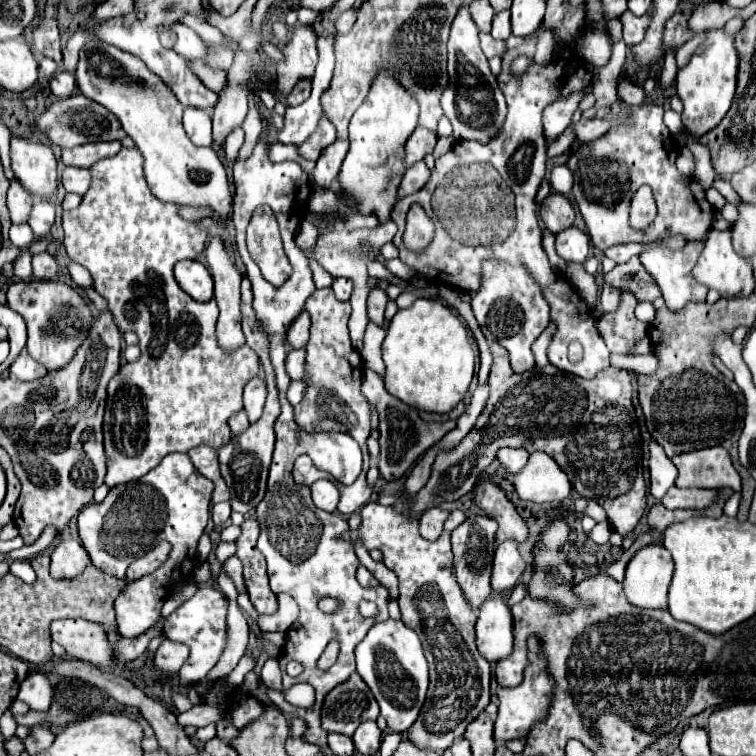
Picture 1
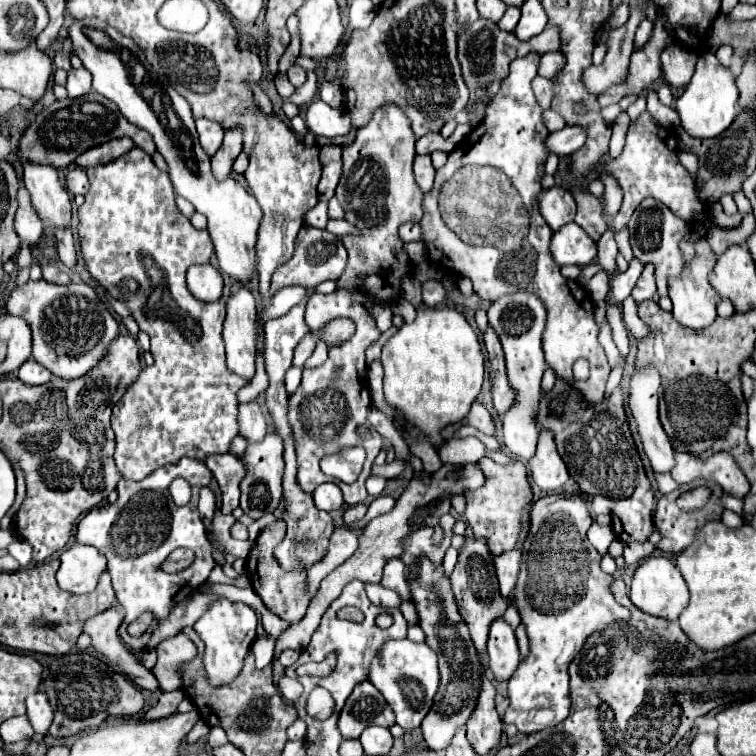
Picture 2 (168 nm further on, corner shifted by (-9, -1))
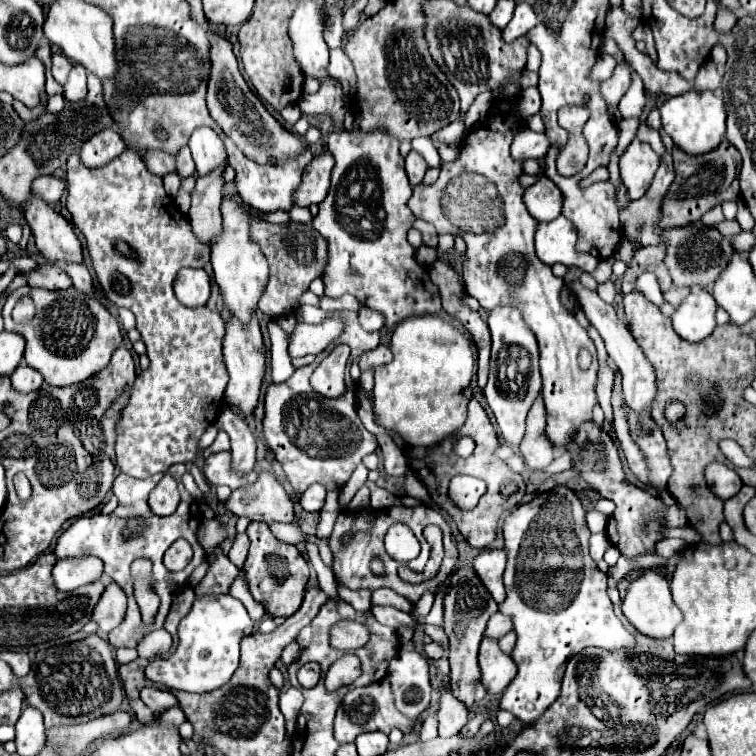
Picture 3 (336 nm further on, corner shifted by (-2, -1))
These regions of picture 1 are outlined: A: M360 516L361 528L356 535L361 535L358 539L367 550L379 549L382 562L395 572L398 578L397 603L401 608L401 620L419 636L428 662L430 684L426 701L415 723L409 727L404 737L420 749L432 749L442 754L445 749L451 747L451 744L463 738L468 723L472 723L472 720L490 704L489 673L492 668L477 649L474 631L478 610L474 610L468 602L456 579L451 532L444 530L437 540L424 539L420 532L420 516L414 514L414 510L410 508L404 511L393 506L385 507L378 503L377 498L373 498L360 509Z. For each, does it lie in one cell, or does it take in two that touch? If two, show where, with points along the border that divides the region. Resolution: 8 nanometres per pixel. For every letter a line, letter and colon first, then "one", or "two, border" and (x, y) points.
A: one

